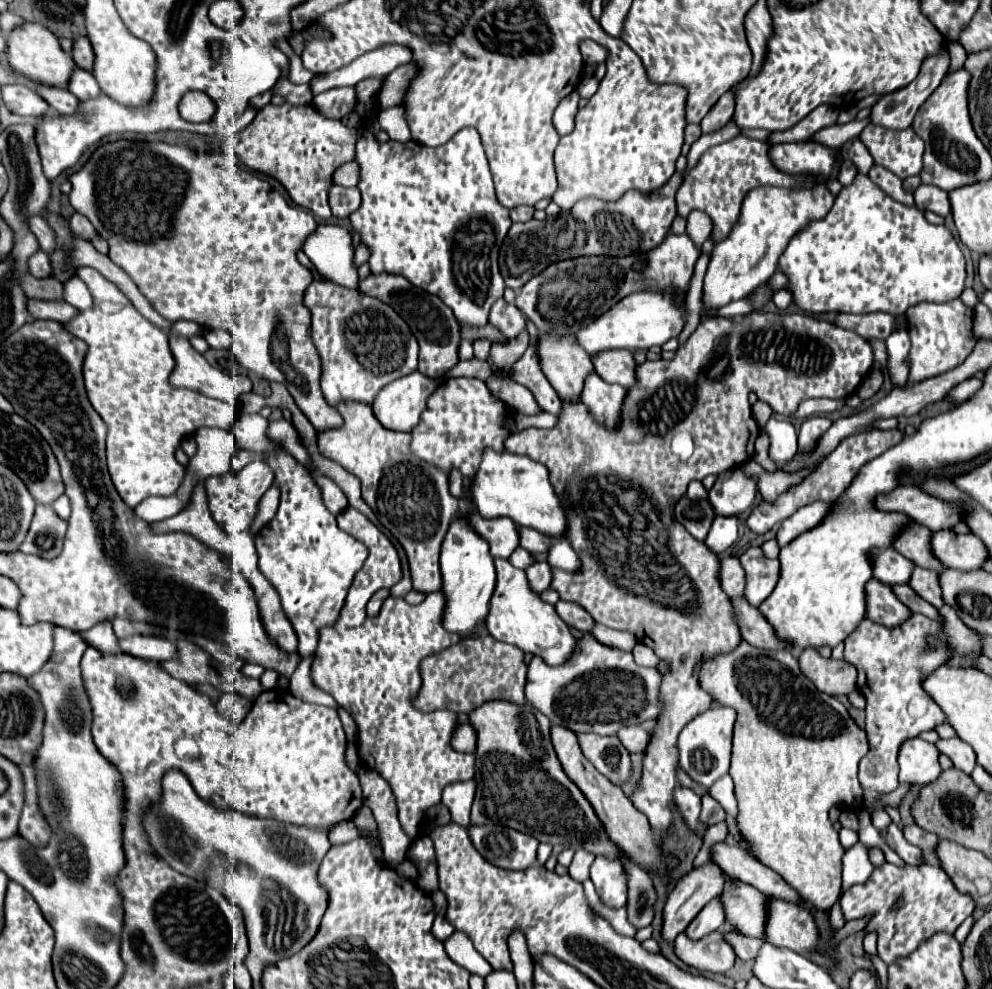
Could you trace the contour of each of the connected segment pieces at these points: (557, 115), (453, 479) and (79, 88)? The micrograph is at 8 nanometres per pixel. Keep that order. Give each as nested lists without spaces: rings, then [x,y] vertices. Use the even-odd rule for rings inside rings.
[[[573,91],[565,99],[561,99],[561,103],[557,105],[557,109],[553,113],[553,125],[559,135],[567,135],[573,131],[575,115],[579,111],[579,99],[581,97],[577,95],[577,91]]]
[[[457,469],[449,475],[449,491],[451,491],[451,495],[455,495],[457,499],[463,495],[463,481],[461,481],[461,473],[459,473]]]
[[[75,69],[73,73],[73,79],[69,81],[69,87],[67,87],[75,97],[79,97],[81,101],[87,101],[87,99],[93,99],[97,95],[101,95],[101,87],[97,83],[97,79],[93,79],[93,75],[85,69]]]

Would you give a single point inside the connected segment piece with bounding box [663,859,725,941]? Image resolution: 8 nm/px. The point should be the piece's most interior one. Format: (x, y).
(690, 895)

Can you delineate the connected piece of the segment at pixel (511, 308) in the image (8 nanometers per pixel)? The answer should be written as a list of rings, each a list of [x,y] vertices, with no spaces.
[[[497,299],[489,311],[489,323],[497,327],[505,339],[515,339],[519,333],[527,329],[527,319],[513,303],[505,303],[503,299]]]

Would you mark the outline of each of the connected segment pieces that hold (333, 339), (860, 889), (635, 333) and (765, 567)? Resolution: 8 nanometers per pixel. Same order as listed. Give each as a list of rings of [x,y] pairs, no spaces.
[[[315,279],[303,301],[311,311],[311,339],[323,363],[321,389],[331,407],[341,399],[373,403],[385,385],[417,369],[419,345],[415,335],[381,299],[327,279]]]
[[[881,865],[865,883],[853,885],[849,891],[845,891],[841,909],[847,921],[869,913],[873,915],[865,931],[877,931],[877,955],[889,965],[897,957],[915,951],[919,943],[933,933],[955,933],[955,929],[973,913],[975,905],[969,895],[963,895],[953,887],[953,881],[943,869],[929,865]]]
[[[637,291],[615,303],[605,315],[597,317],[589,327],[577,331],[575,341],[581,345],[589,357],[609,349],[649,349],[653,345],[663,345],[667,339],[677,337],[685,325],[685,309],[677,309],[669,293],[659,291]]]
[[[749,547],[739,555],[739,561],[747,573],[745,599],[753,607],[759,607],[761,601],[765,601],[773,593],[781,577],[779,559],[767,559],[759,547]]]

